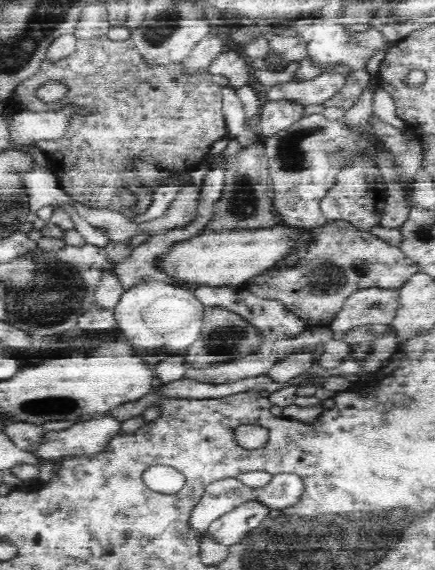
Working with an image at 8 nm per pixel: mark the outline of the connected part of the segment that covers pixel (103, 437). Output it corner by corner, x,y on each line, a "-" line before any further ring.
103,413
87,421
74,421
63,431
41,429
37,445
30,449
33,455
57,461
69,454
89,455
101,451
107,443
121,432
123,420

